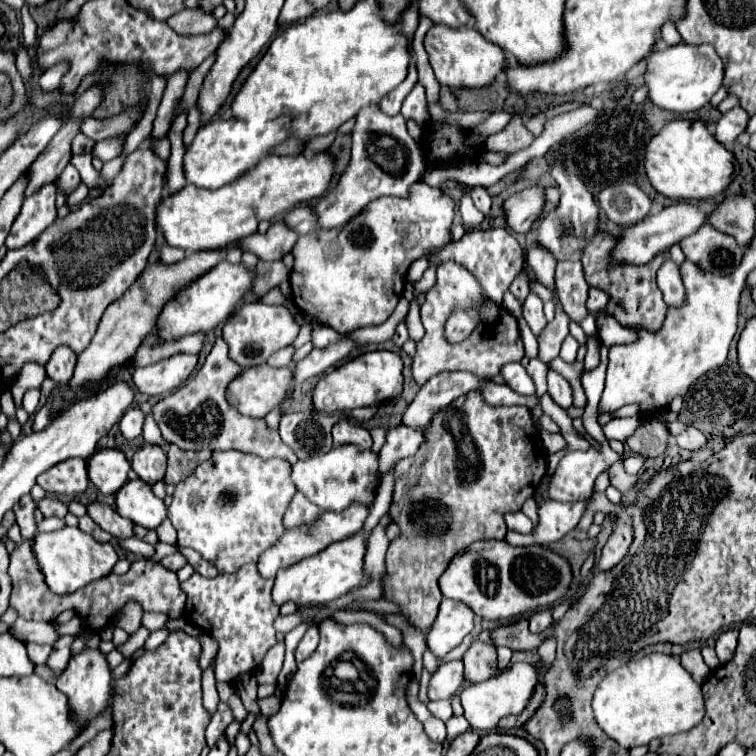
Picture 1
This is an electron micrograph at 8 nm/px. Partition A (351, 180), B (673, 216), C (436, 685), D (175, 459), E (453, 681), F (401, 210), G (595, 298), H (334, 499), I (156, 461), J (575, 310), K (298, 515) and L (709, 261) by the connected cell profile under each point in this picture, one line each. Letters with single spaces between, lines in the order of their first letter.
A
B
C E
D
F
G
H
I
J
K
L

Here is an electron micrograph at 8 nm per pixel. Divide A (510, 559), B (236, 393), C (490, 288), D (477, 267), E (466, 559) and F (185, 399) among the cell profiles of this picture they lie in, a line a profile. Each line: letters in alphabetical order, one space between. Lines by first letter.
A E
B
C D
F

